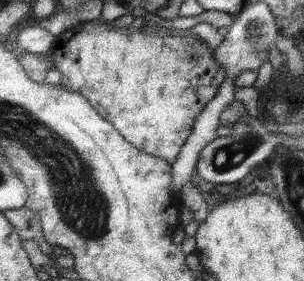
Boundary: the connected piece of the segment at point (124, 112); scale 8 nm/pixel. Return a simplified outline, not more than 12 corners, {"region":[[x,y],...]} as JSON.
{"region":[[80,22],[61,86],[172,164],[225,70],[195,35]]}

